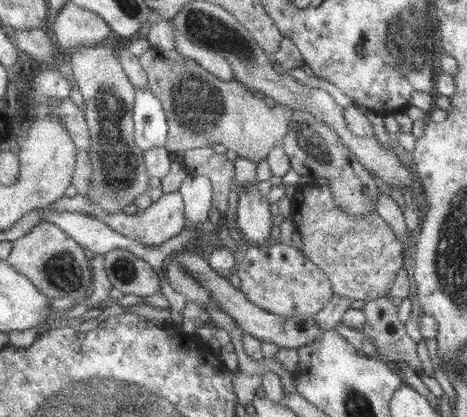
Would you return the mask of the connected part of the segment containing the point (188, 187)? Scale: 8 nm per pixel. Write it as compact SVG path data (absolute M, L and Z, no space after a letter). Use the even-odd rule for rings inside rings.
M187 175L178 191L183 196L185 217L192 224L206 222L213 205L213 188L209 178Z

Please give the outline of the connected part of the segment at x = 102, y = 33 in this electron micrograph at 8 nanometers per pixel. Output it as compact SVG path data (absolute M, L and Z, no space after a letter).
M69 1L60 8L52 24L54 36L61 46L73 50L90 44L102 44L111 29L98 14L78 7Z

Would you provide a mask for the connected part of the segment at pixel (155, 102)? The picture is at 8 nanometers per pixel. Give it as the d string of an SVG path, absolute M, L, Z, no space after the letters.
M134 88L134 140L142 151L157 146L165 147L167 139L167 118L156 93L149 88Z

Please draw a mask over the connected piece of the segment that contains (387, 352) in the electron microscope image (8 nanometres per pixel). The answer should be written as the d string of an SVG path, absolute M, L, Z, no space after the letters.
M384 296L366 301L363 311L366 315L366 322L359 329L373 341L373 345L377 348L379 358L393 368L398 376L403 377L404 384L406 384L406 380L404 374L398 368L398 361L405 361L419 376L425 373L423 370L423 362L417 354L417 344L406 333L404 323L398 317L398 307L394 305L393 298Z

